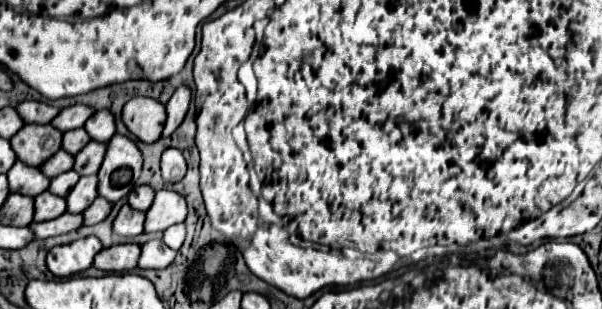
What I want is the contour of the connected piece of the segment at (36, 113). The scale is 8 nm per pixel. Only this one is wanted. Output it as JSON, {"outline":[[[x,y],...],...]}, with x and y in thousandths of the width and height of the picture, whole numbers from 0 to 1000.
{"outline":[[[37,330],[27,356],[43,401],[83,401],[100,362],[100,350],[76,330]]]}

